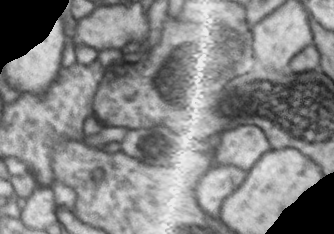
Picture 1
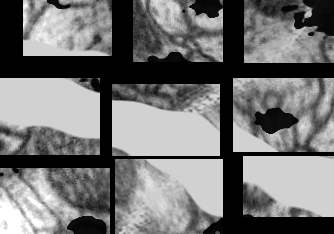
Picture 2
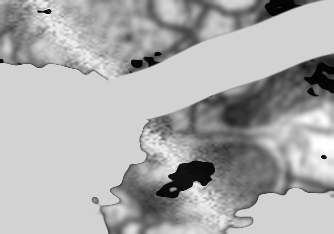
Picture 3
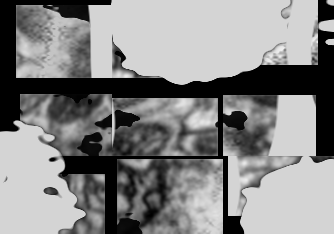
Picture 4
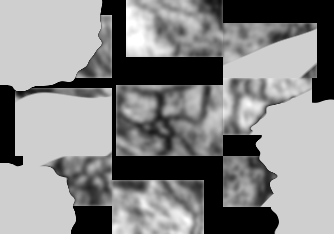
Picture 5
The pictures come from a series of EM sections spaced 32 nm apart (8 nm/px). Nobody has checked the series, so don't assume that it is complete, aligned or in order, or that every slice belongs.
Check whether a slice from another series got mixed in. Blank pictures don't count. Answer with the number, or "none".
none

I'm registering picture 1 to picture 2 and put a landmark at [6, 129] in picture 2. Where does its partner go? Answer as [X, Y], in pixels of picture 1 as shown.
[269, 17]

